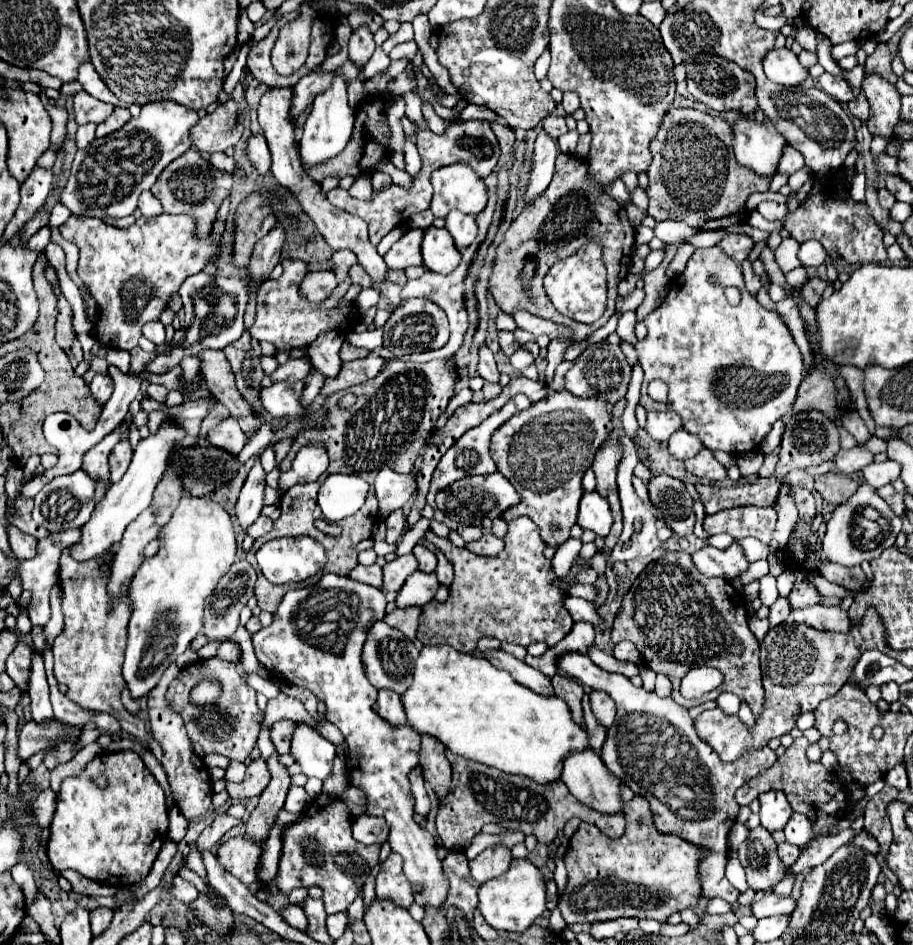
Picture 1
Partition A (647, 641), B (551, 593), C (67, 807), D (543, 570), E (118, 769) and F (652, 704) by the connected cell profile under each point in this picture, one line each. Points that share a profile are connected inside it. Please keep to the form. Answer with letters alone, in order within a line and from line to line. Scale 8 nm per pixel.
A
B D
C E
F

